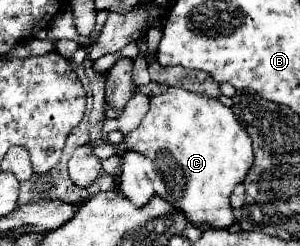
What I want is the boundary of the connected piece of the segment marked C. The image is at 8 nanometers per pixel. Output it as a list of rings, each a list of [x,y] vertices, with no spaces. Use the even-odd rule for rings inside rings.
[[[169,88],[167,92],[151,98],[147,116],[141,120],[137,130],[125,135],[121,144],[98,142],[93,153],[104,160],[116,150],[128,150],[130,147],[153,160],[157,170],[155,192],[185,212],[193,224],[207,222],[211,228],[227,228],[235,222],[229,196],[235,184],[243,182],[251,168],[253,152],[251,138],[237,122],[231,108],[205,94]]]

